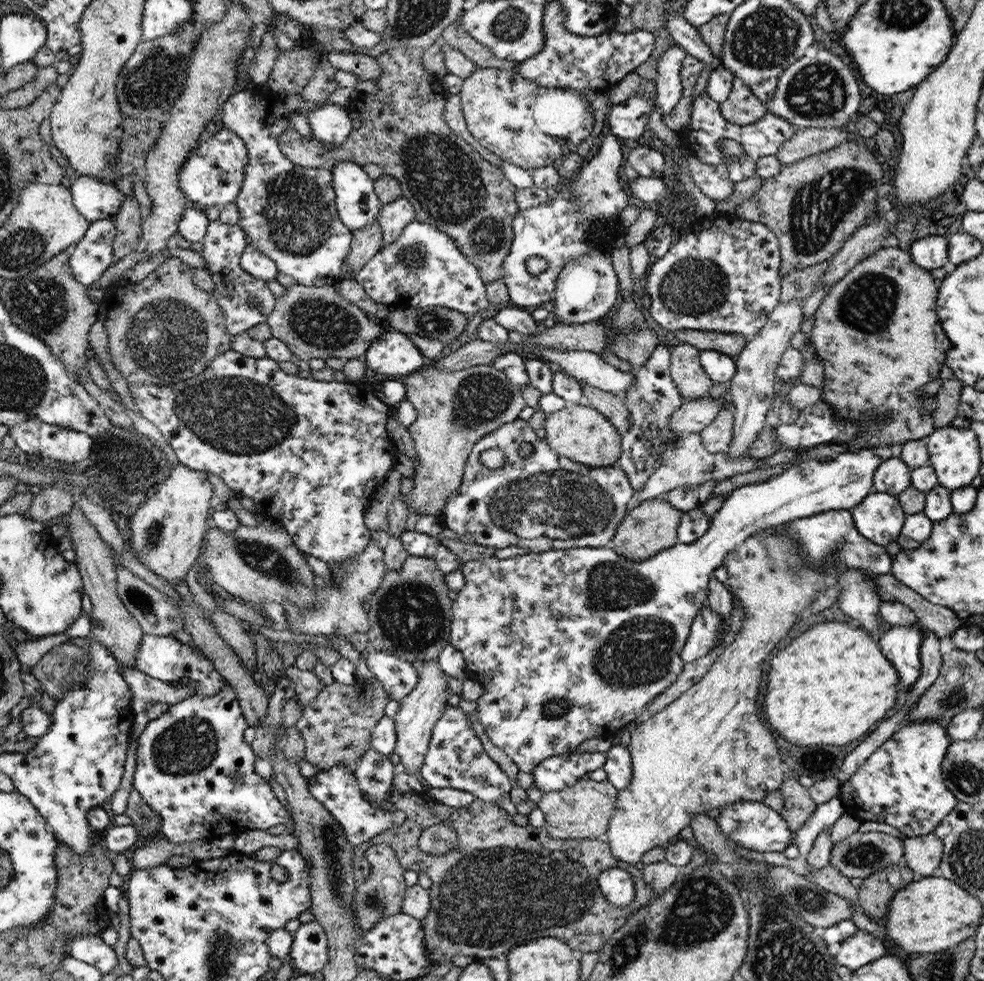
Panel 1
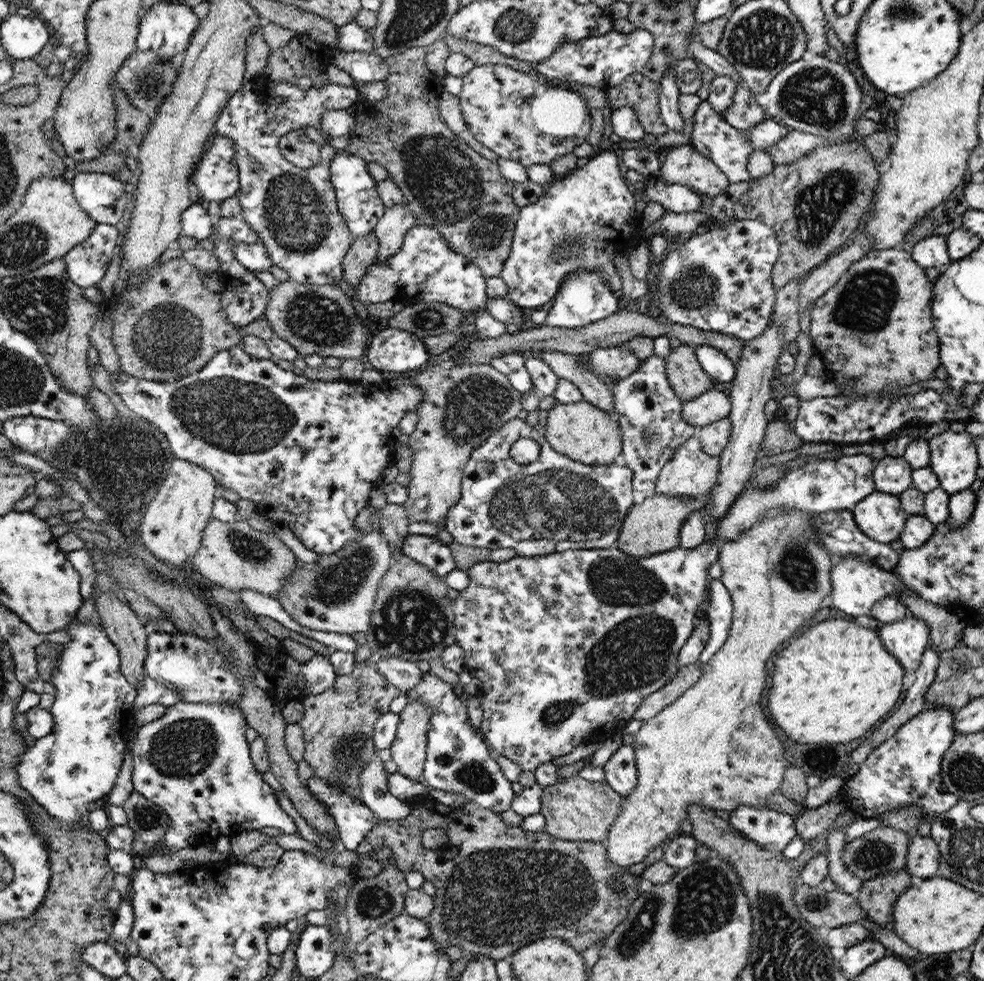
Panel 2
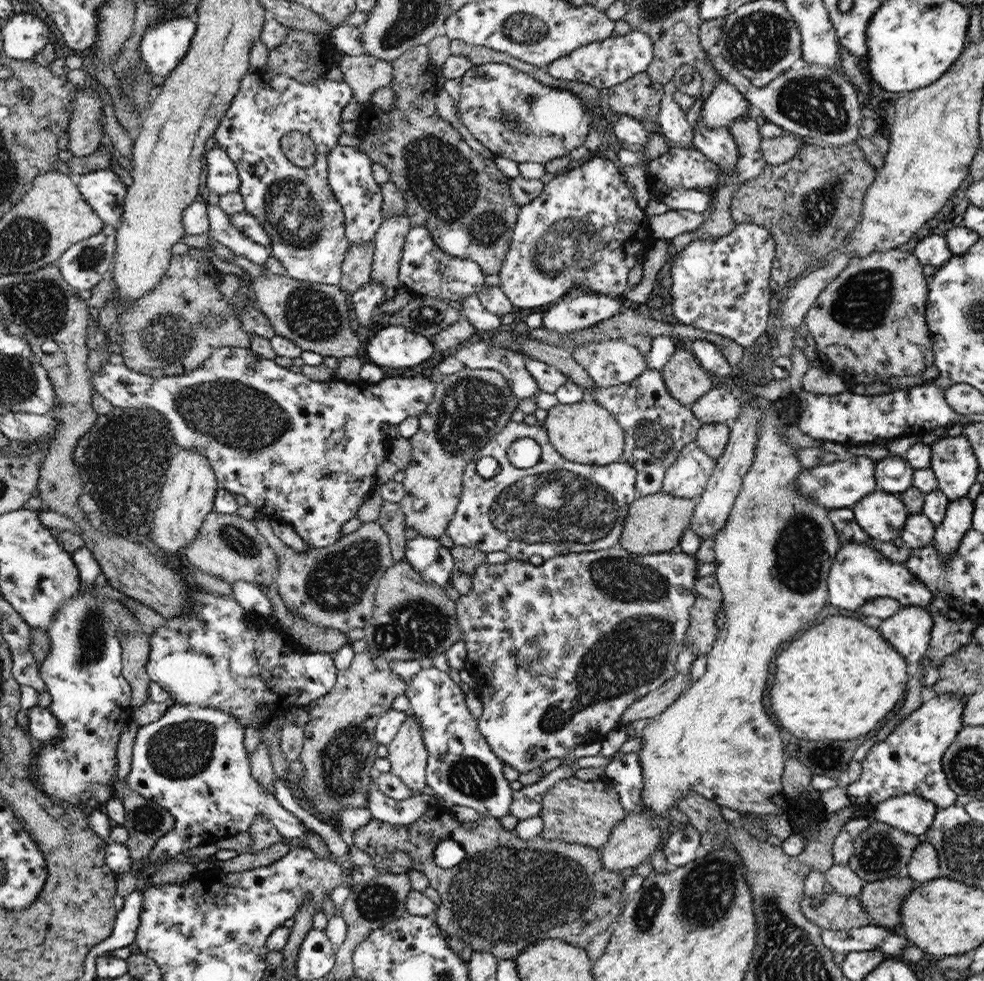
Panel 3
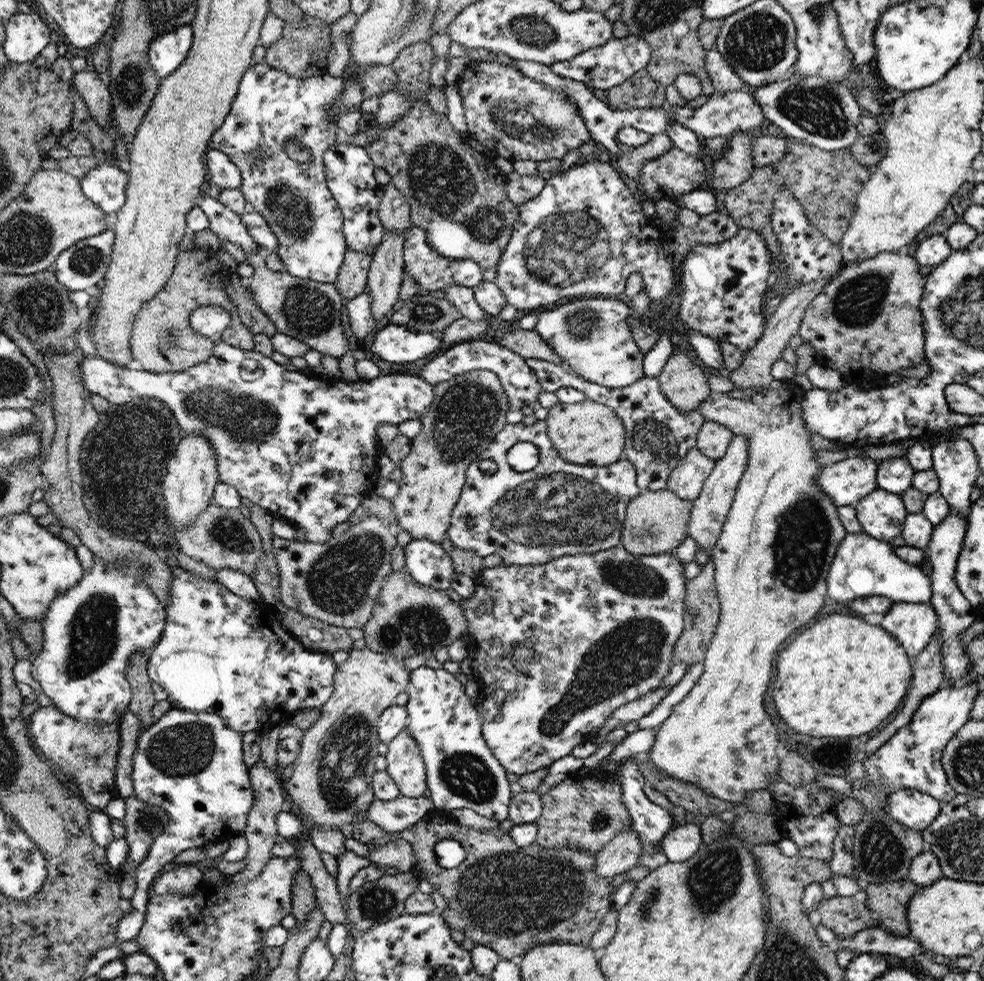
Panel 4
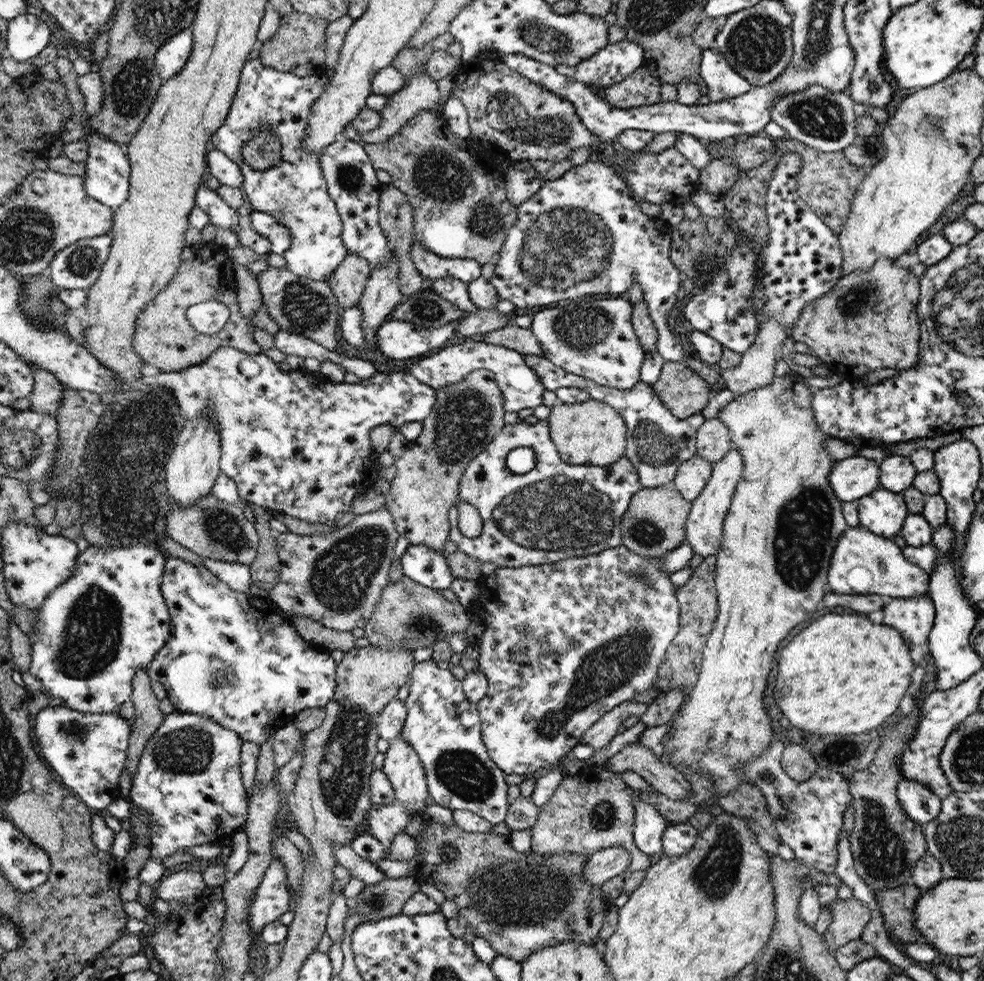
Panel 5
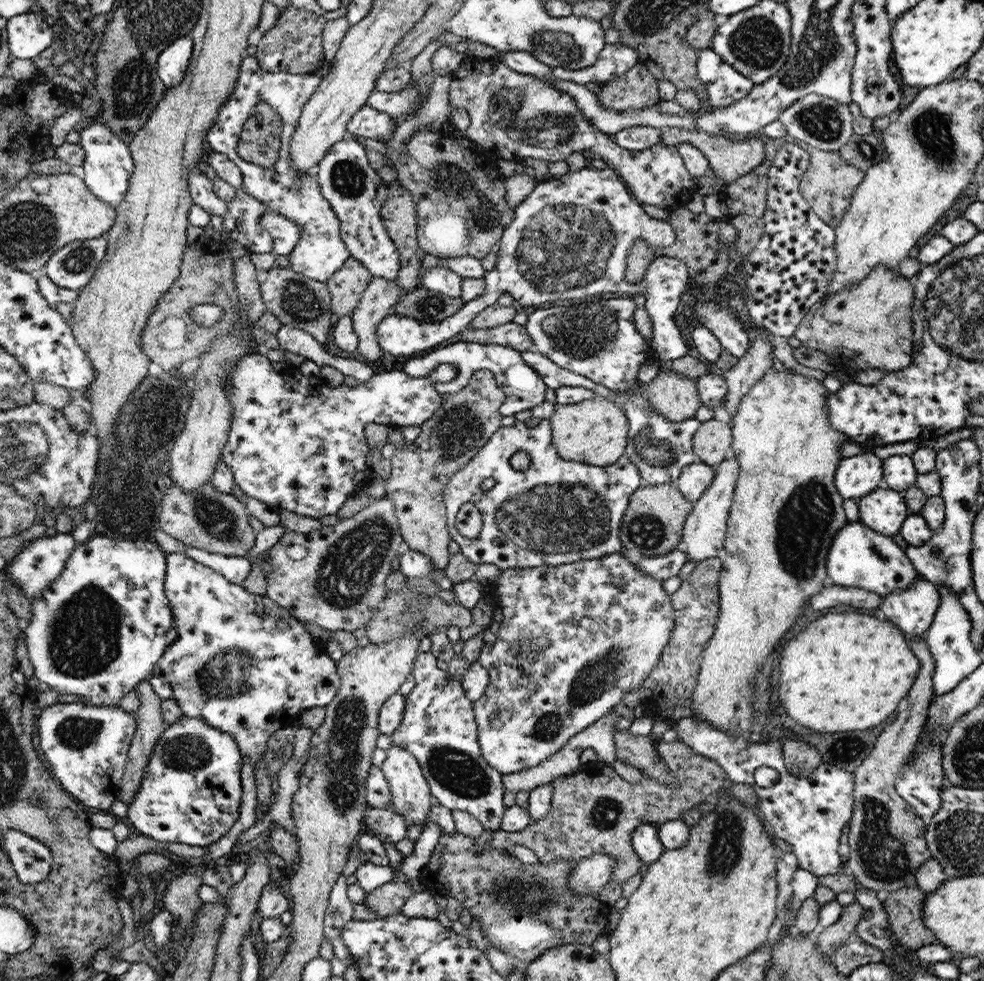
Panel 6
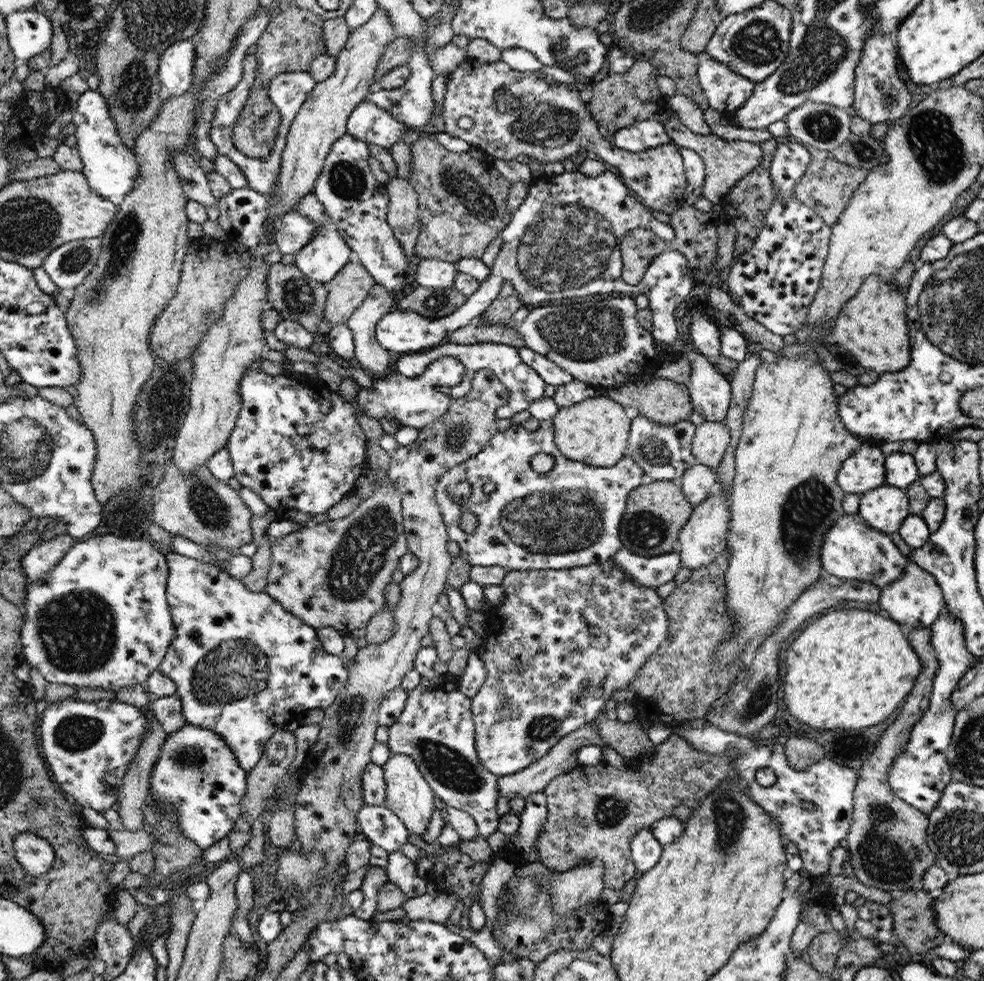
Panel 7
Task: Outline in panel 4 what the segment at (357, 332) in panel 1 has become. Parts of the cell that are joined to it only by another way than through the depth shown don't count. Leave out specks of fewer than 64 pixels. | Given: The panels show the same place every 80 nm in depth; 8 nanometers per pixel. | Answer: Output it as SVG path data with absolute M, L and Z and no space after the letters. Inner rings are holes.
M247 252L244 263L254 268L254 275L246 285L254 293L255 304L270 318L278 333L292 336L310 349L336 359L350 351L350 340L342 326L344 302L334 283L296 278L284 270L274 272L266 267L264 253Z

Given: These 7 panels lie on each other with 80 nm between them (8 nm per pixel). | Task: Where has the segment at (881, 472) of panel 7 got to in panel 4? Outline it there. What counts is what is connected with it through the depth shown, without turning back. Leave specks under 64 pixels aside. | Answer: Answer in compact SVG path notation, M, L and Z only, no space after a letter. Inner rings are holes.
M869 456L846 458L822 467L815 483L836 506L854 505L878 488L878 465Z

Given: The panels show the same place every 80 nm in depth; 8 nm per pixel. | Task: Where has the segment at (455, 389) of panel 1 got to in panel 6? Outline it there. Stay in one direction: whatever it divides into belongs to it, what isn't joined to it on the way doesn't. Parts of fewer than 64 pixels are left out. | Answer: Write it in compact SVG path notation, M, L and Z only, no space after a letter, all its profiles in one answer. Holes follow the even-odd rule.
M478 370L469 378L468 384L455 393L444 393L440 408L434 416L421 426L421 434L416 440L403 445L395 451L390 459L392 473L385 480L386 494L395 504L396 516L399 517L399 528L402 530L405 548L417 550L428 555L430 566L436 575L444 573L449 564L448 543L451 541L445 509L444 489L450 482L451 476L464 468L470 459L490 440L502 427L500 407L504 402L504 391L498 386L491 370Z

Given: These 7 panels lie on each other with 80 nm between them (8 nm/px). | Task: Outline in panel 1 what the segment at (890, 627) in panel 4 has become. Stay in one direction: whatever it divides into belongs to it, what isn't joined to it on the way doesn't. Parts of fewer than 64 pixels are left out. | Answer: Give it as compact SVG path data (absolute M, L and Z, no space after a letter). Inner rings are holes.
M915 624L910 626L893 626L889 630L881 630L880 637L876 638L879 643L880 650L884 656L892 663L899 676L899 688L902 686L913 685L921 673L921 660L920 660L920 645L923 636L921 630L915 627Z

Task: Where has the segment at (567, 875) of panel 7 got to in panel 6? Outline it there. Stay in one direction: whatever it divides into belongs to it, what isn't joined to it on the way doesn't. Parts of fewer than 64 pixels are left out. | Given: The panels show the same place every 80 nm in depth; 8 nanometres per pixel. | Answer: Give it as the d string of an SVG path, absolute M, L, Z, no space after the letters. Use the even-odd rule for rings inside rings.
M606 853L588 856L576 862L569 876L569 889L574 896L592 896L611 880L616 858Z

